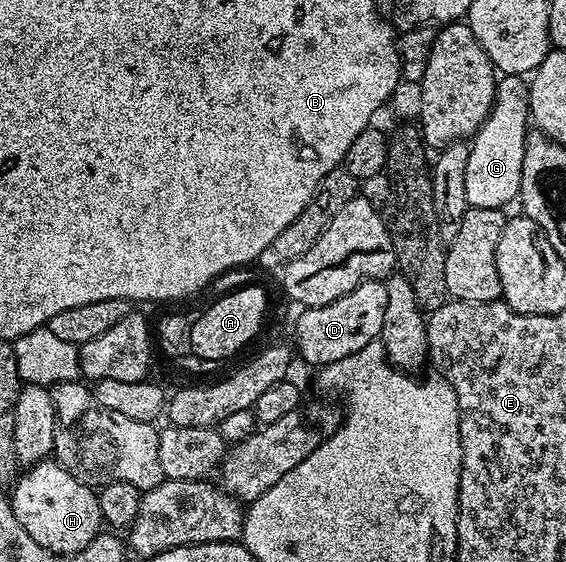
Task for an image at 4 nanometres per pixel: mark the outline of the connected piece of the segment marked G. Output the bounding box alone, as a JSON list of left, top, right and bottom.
[466,75,530,208]

